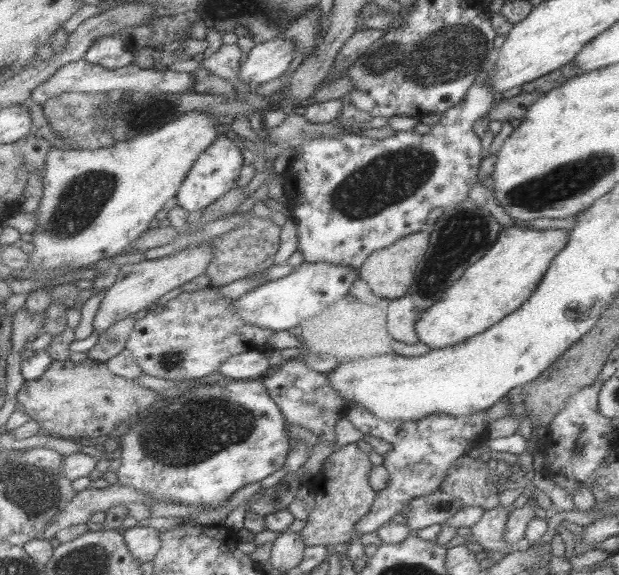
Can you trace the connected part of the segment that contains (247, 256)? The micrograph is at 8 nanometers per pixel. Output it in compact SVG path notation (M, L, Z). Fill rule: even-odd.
M249 217L247 226L240 229L232 229L228 234L214 239L215 259L208 266L205 275L211 280L210 285L226 285L246 276L253 275L254 272L264 271L274 265L274 257L280 249L280 233L282 227L276 225L272 219L262 219L262 217Z

